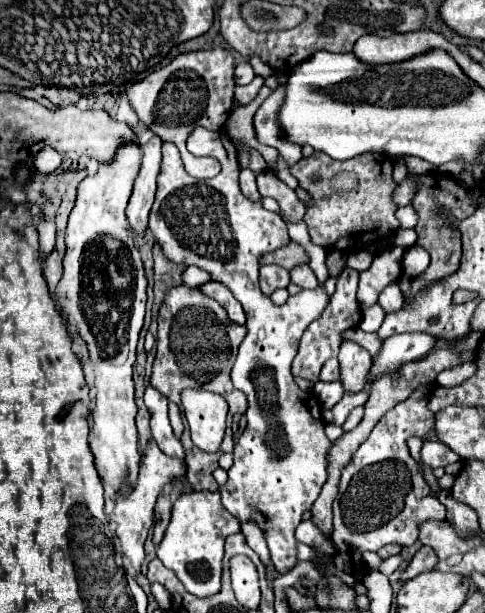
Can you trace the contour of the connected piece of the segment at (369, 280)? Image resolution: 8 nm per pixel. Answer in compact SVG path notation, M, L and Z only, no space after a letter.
M389 246L385 250L377 252L373 262L371 262L371 266L365 272L361 272L357 300L359 300L363 310L367 310L373 304L377 304L377 296L381 294L381 290L385 286L389 286L389 284L399 280L403 254L397 252L397 250L405 250L405 248Z

